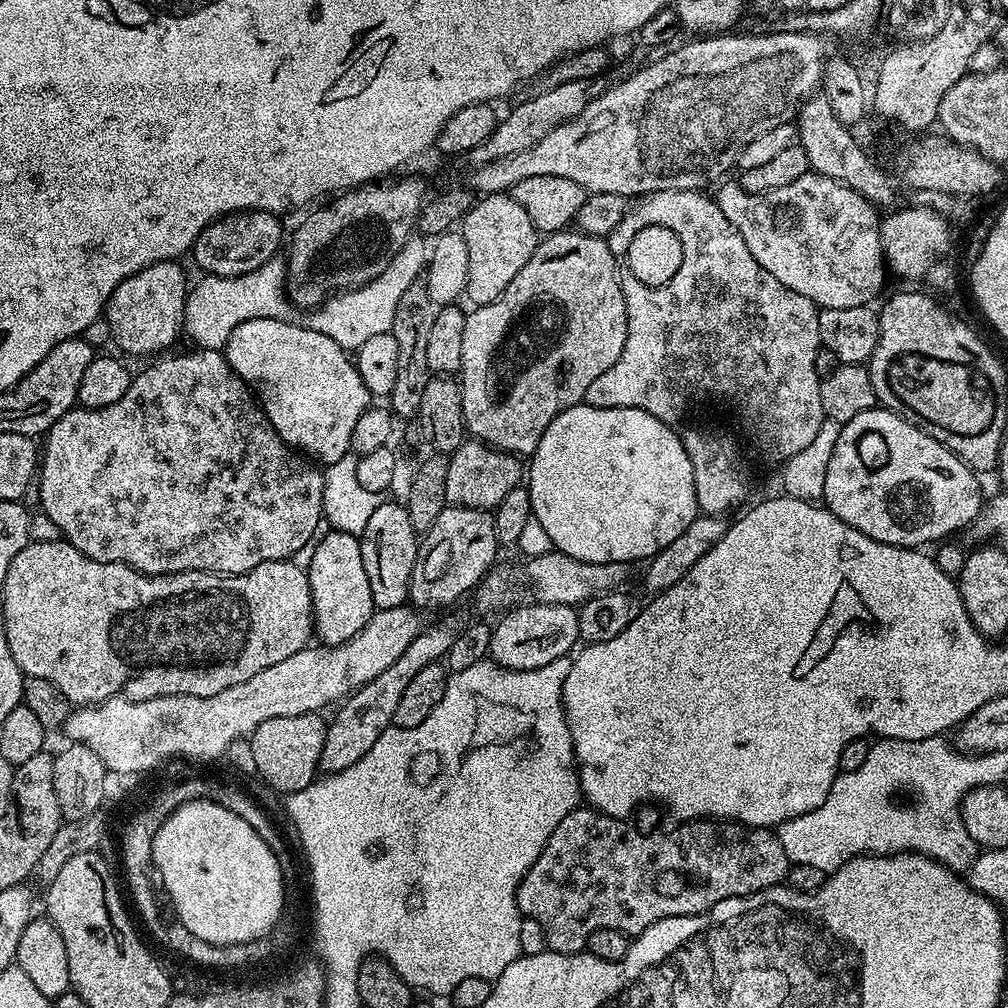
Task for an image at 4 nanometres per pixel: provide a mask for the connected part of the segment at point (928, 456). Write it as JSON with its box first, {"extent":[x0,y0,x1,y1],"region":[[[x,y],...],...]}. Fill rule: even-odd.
{"extent":[823,406,982,549],"region":[[[877,406],[854,414],[840,430],[830,470],[826,470],[823,507],[829,508],[842,522],[883,544],[919,549],[920,544],[943,541],[951,532],[964,529],[976,519],[982,507],[977,473],[967,468],[942,442],[911,424],[897,412]]]}

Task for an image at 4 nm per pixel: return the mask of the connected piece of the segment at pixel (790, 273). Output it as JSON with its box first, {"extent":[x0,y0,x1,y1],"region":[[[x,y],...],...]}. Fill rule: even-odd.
{"extent":[714,170,886,308],"region":[[[809,170],[790,184],[764,192],[748,193],[732,180],[724,183],[714,198],[730,224],[744,236],[755,260],[788,289],[810,298],[820,308],[868,306],[883,290],[886,261],[880,241],[881,217],[870,201],[850,186]]]}

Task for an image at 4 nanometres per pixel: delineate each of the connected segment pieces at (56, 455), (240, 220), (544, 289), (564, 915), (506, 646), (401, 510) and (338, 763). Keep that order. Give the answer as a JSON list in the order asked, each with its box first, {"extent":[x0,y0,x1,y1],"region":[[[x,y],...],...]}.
[{"extent":[38,348,324,576],"region":[[[214,348],[191,351],[181,356],[165,355],[160,358],[165,360],[157,359],[152,362],[157,364],[150,365],[145,372],[137,371],[126,394],[122,394],[114,406],[72,408],[62,414],[62,418],[58,418],[43,437],[42,455],[38,460],[38,488],[40,484],[43,515],[58,526],[63,539],[92,560],[129,564],[147,576],[169,576],[175,572],[219,572],[226,576],[243,576],[254,570],[254,566],[262,566],[262,562],[295,557],[295,552],[302,551],[304,547],[307,549],[317,535],[316,527],[322,524],[324,514],[324,472],[277,434],[253,389],[228,365],[223,351]]]},{"extent":[190,208,286,276],"region":[[[253,208],[247,212],[232,212],[229,216],[223,216],[221,220],[215,220],[210,226],[206,226],[206,230],[202,230],[202,234],[198,234],[195,244],[192,246],[190,253],[191,259],[196,259],[196,264],[201,268],[201,273],[210,276],[241,276],[250,270],[258,270],[258,266],[265,264],[267,260],[273,259],[277,255],[276,252],[286,240],[286,232],[280,225],[281,217],[275,212],[263,212],[257,208]]]},{"extent":[458,230,628,458],"region":[[[561,230],[548,235],[539,241],[526,266],[518,270],[514,282],[506,286],[506,290],[494,302],[477,304],[466,315],[466,330],[462,330],[462,366],[458,373],[458,383],[462,394],[462,410],[464,411],[465,429],[475,439],[487,442],[508,454],[521,458],[531,457],[532,451],[538,446],[546,426],[554,422],[554,418],[562,410],[572,408],[583,401],[586,390],[590,390],[590,382],[598,378],[598,374],[606,374],[614,362],[622,354],[622,346],[626,346],[628,337],[628,315],[626,302],[620,289],[621,273],[616,267],[616,256],[610,250],[607,239],[599,236],[587,236],[579,230]]]},{"extent":[516,806,790,953],"region":[[[577,806],[573,812],[566,814],[566,818],[562,818],[562,822],[558,822],[542,854],[538,854],[534,866],[530,866],[528,873],[520,879],[520,885],[516,891],[516,905],[520,907],[520,915],[534,918],[534,922],[542,925],[542,930],[546,930],[545,942],[551,951],[571,953],[585,951],[590,934],[594,934],[594,930],[618,930],[630,938],[635,938],[650,926],[654,926],[654,922],[662,922],[666,918],[678,918],[679,916],[697,916],[703,912],[709,912],[711,908],[718,906],[718,902],[726,898],[749,896],[767,888],[783,885],[788,879],[790,861],[786,858],[786,850],[782,850],[782,842],[778,842],[772,828],[752,828],[749,824],[723,818],[701,818],[677,823],[675,825],[677,828],[672,828],[669,832],[648,833],[639,832],[638,829],[631,828],[628,823],[627,819],[608,816],[605,812],[598,812],[591,806]]]},{"extent":[491,603,580,672],"region":[[[527,603],[521,608],[513,607],[505,611],[501,615],[505,616],[500,621],[495,621],[492,629],[491,659],[499,667],[514,672],[541,668],[558,658],[568,656],[580,640],[578,611],[573,605]]]},{"extent":[358,502,422,609],"region":[[[381,502],[378,510],[370,514],[370,522],[366,522],[358,539],[362,550],[362,566],[366,566],[366,578],[370,578],[373,605],[377,609],[405,607],[410,600],[412,575],[422,551],[407,507],[403,503]]]},{"extent":[319,624,457,773],"region":[[[436,624],[430,629],[427,627],[414,638],[414,642],[402,654],[402,658],[386,666],[386,670],[382,670],[378,678],[357,688],[335,709],[336,717],[330,720],[324,733],[324,749],[320,755],[319,766],[321,773],[341,772],[346,770],[346,766],[354,766],[354,762],[358,762],[358,758],[362,758],[362,754],[366,754],[366,750],[370,750],[374,742],[378,742],[378,734],[382,734],[392,724],[394,710],[398,710],[398,702],[406,686],[410,686],[414,674],[418,674],[422,666],[443,661],[448,655],[456,633],[457,629],[451,628],[448,624]]]}]

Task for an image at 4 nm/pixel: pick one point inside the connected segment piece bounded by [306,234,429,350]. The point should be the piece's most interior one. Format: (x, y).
(352, 316)

